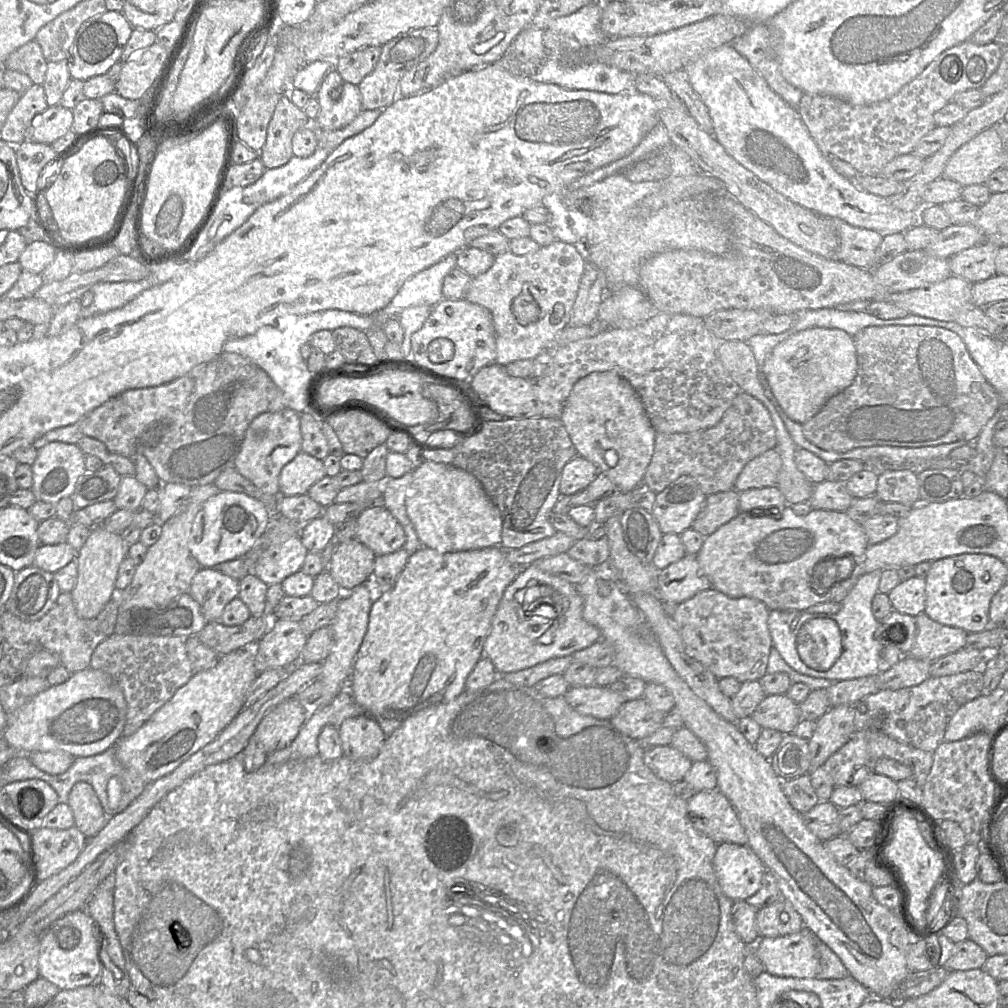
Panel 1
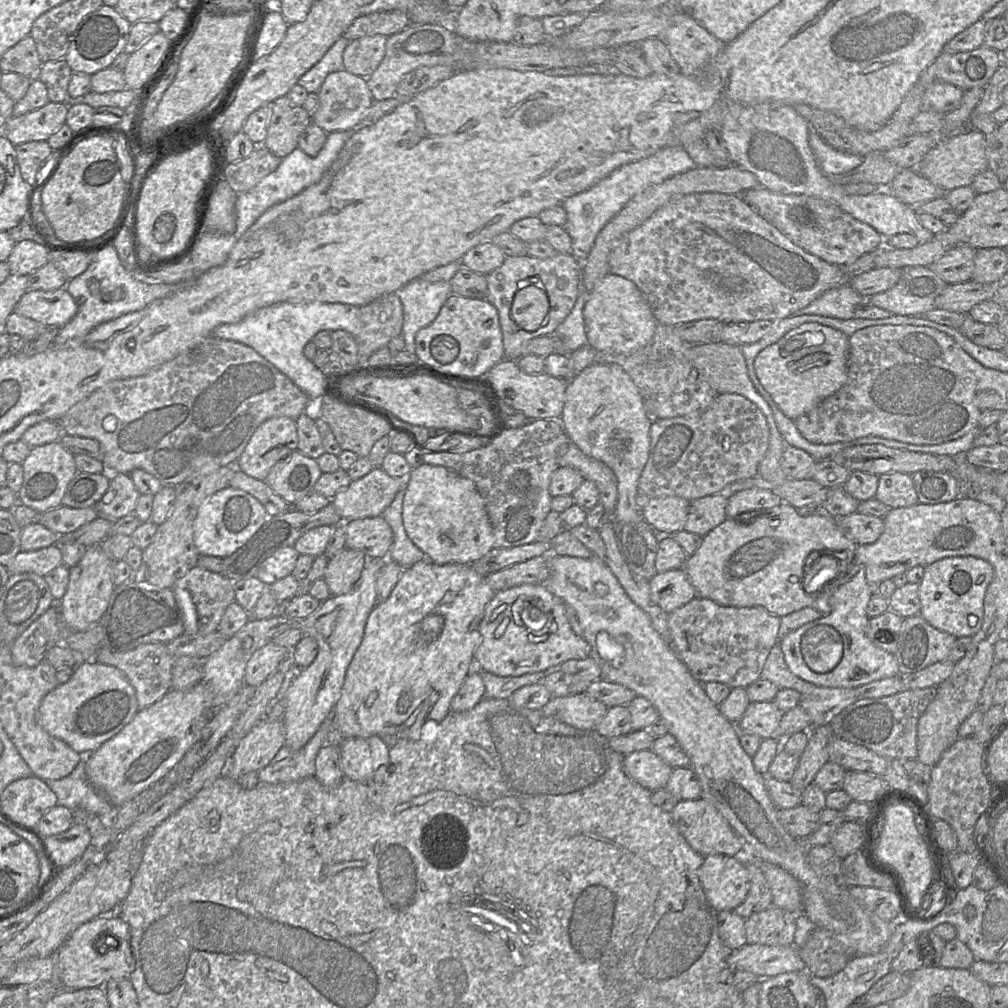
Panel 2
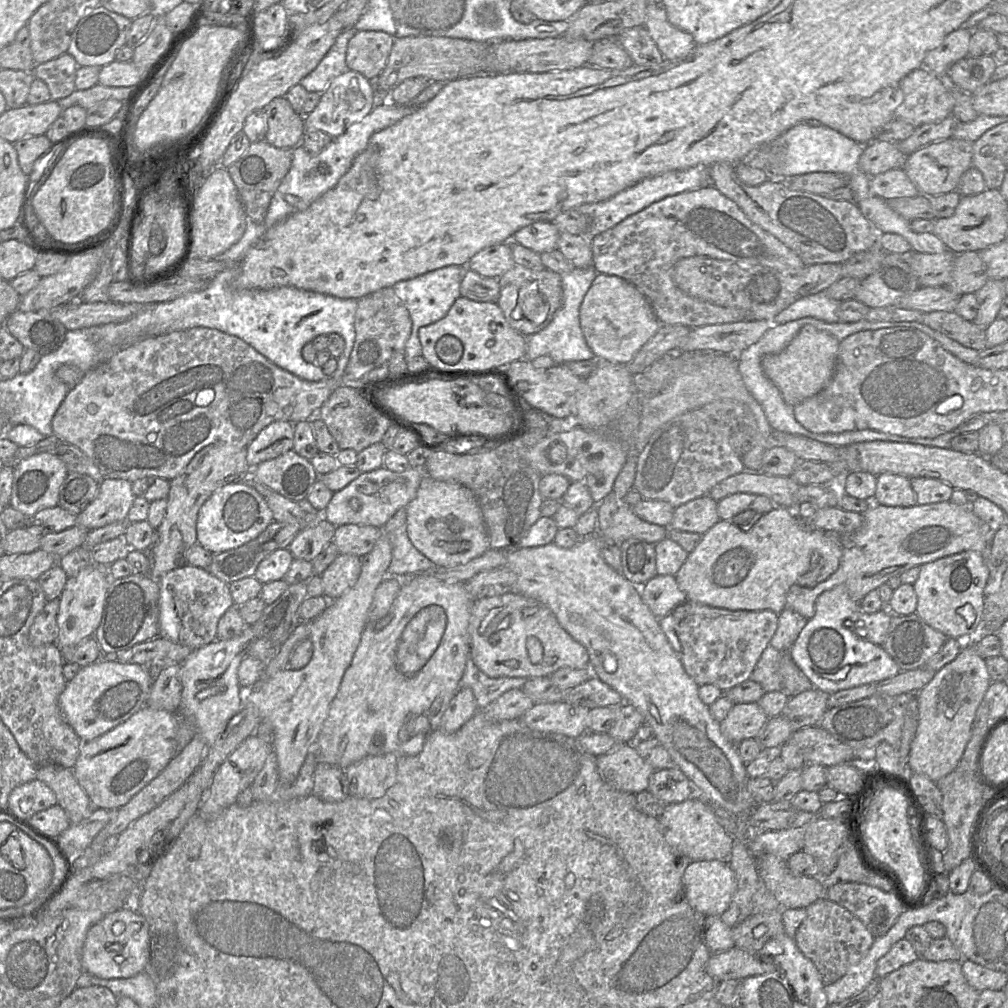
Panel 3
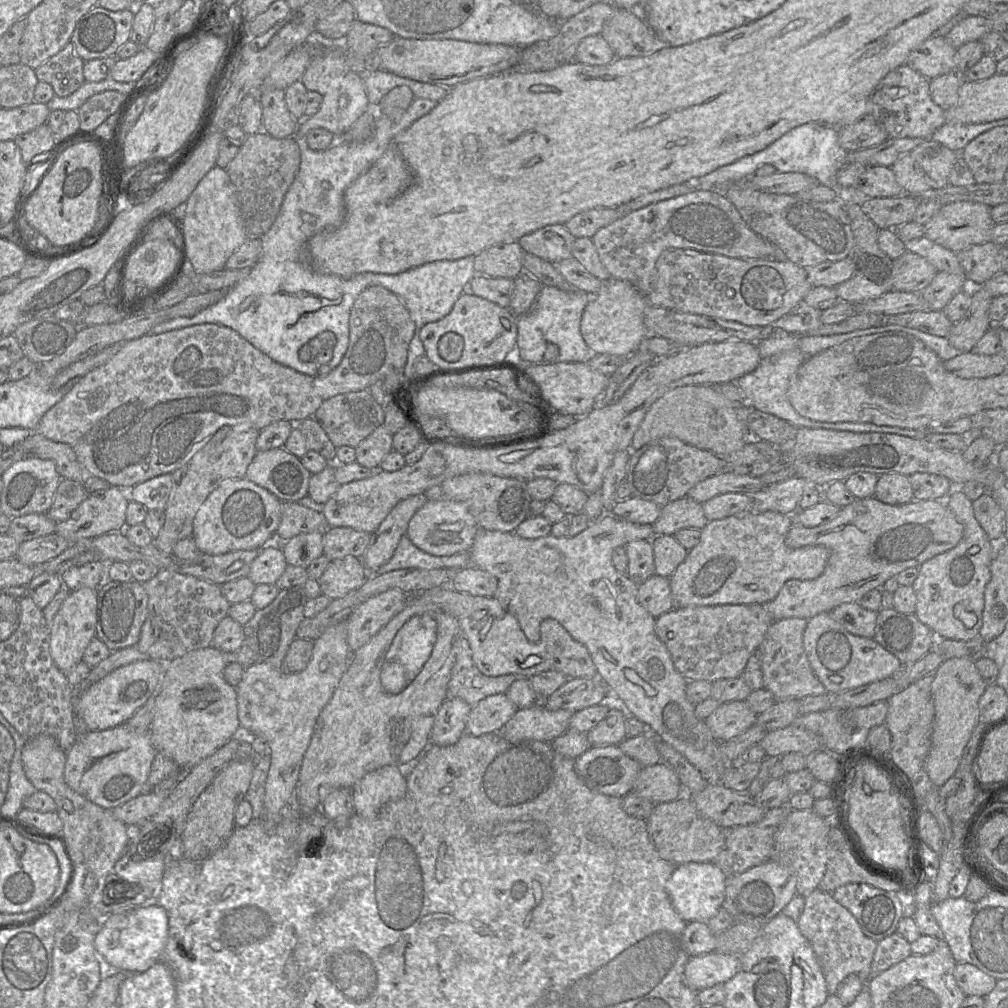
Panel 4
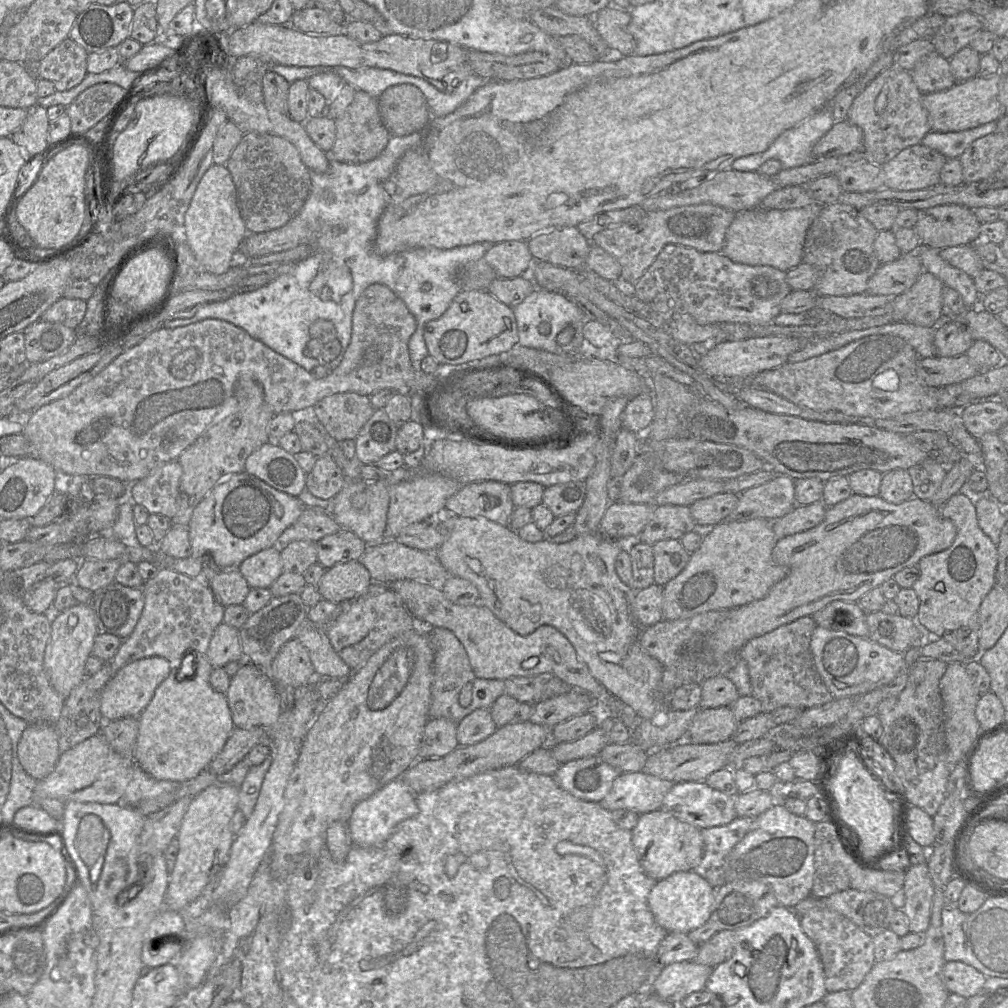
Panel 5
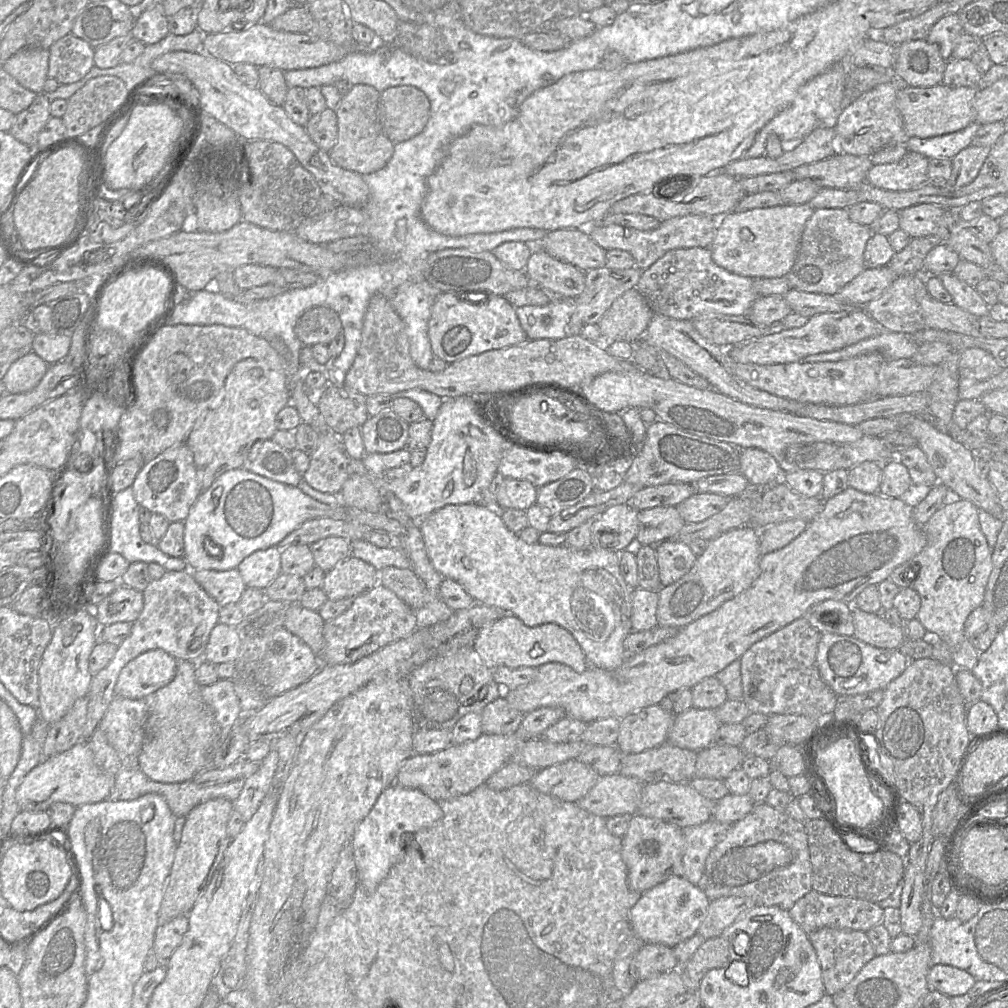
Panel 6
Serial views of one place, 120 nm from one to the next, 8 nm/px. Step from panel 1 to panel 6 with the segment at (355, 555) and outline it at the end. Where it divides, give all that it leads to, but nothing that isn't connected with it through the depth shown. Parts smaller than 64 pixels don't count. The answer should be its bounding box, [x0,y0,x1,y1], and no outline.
[321,555,378,601]

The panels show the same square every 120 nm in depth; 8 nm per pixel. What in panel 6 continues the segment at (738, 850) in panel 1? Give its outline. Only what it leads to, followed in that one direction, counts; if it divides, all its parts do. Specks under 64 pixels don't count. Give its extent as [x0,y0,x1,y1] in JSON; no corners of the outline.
[630,876,710,948]

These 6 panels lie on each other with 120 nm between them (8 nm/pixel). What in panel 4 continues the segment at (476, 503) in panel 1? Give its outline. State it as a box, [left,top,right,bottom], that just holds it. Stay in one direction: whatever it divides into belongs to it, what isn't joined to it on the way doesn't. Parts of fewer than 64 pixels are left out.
[406,500,478,556]

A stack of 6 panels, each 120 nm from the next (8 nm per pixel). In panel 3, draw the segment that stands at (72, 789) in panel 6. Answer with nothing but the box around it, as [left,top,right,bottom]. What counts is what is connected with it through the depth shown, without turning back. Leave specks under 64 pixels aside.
[73,707,178,811]

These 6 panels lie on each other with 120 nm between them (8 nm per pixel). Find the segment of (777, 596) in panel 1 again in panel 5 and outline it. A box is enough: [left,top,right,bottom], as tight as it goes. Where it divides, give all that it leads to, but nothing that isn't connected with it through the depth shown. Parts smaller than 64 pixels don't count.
[663,518,788,619]

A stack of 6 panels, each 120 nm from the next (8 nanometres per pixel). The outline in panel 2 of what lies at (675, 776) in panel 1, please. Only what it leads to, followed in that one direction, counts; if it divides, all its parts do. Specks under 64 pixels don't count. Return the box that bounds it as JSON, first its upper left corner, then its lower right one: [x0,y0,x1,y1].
[624,750,673,791]

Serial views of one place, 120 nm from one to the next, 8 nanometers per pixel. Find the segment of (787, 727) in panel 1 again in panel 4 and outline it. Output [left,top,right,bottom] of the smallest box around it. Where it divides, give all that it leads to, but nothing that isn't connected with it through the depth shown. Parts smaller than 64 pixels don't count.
[704,701,757,741]

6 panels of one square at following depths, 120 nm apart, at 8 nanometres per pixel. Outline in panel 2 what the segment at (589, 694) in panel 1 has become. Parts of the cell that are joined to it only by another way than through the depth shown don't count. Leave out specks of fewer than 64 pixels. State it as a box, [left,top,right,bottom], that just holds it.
[541,692,608,730]

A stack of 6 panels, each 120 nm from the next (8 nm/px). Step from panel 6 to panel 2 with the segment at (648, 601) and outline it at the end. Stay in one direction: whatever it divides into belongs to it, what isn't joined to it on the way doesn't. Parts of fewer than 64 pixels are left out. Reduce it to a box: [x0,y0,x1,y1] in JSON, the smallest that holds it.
[649,568,696,613]

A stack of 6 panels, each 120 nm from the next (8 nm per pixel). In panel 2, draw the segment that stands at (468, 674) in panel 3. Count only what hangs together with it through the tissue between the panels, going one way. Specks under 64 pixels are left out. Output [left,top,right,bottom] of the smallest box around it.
[479,670,549,699]

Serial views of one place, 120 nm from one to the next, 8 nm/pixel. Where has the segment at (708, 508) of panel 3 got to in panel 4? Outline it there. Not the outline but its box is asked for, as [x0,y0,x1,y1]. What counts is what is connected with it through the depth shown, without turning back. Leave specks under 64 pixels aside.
[652,496,708,536]

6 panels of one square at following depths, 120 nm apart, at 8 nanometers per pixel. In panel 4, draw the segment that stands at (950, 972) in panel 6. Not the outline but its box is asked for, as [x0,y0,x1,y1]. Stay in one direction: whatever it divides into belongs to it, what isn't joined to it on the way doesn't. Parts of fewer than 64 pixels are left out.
[954,963,998,996]

